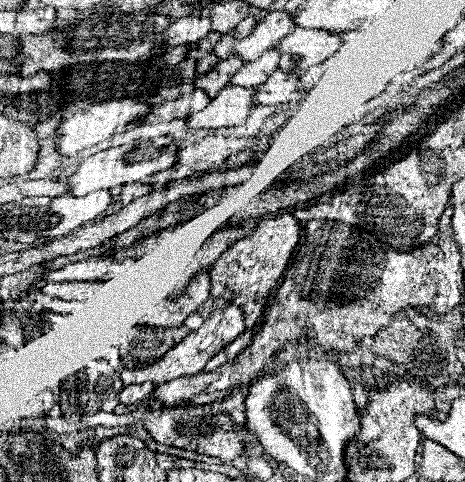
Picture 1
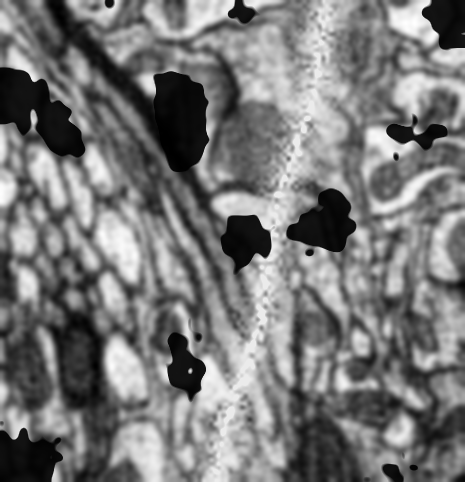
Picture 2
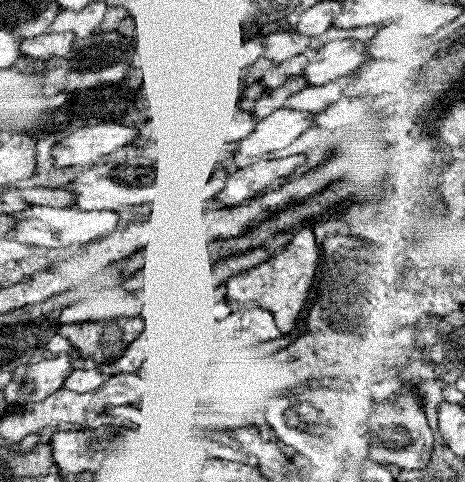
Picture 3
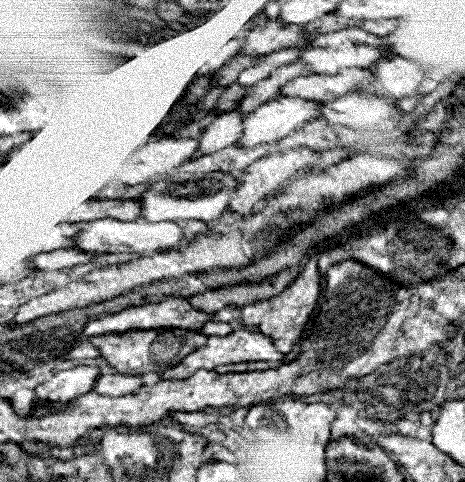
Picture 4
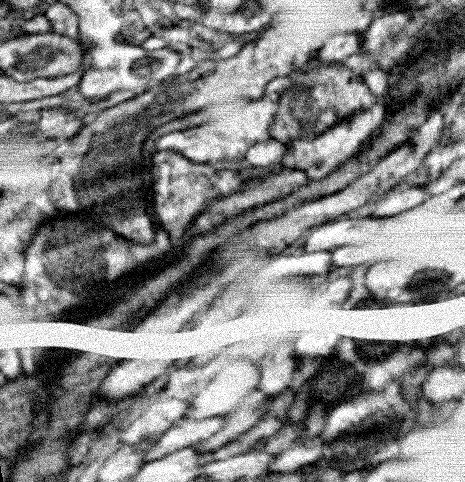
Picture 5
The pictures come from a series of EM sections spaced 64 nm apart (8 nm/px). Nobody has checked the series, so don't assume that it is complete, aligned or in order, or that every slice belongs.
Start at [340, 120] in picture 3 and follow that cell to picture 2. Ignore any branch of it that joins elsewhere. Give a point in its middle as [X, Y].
[101, 176]

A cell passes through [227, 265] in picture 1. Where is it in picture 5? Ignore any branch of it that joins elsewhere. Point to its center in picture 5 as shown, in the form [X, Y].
[180, 185]

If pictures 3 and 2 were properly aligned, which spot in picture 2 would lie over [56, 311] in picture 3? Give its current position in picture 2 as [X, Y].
[286, 397]

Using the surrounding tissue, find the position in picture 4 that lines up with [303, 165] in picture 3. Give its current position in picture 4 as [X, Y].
[301, 162]

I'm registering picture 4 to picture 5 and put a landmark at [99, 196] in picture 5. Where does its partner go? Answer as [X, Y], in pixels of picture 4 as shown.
[365, 312]

